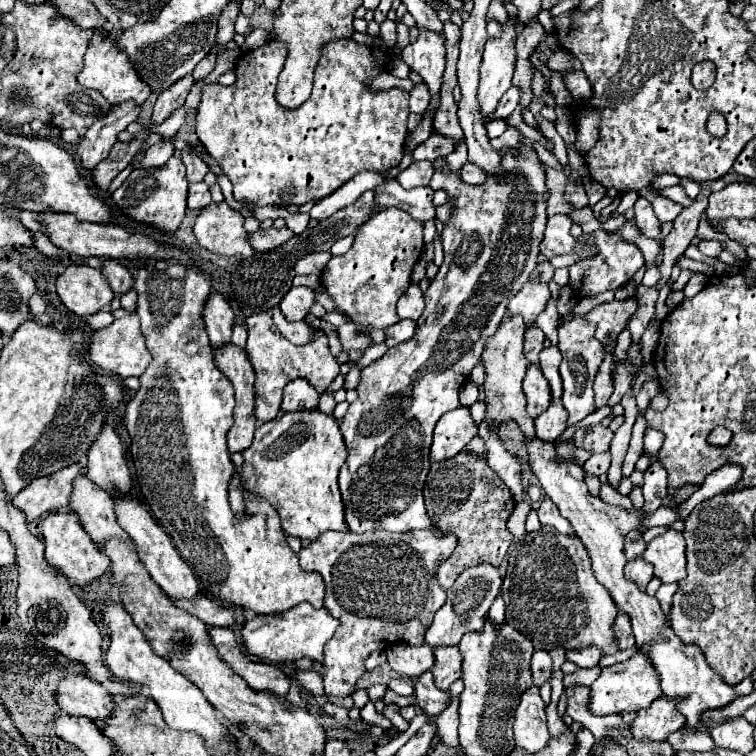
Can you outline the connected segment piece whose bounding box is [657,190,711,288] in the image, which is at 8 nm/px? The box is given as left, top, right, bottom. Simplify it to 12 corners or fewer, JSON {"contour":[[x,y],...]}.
{"contour":[[711,190],[697,194],[695,202],[681,210],[663,242],[663,278],[669,276],[697,234]]}

